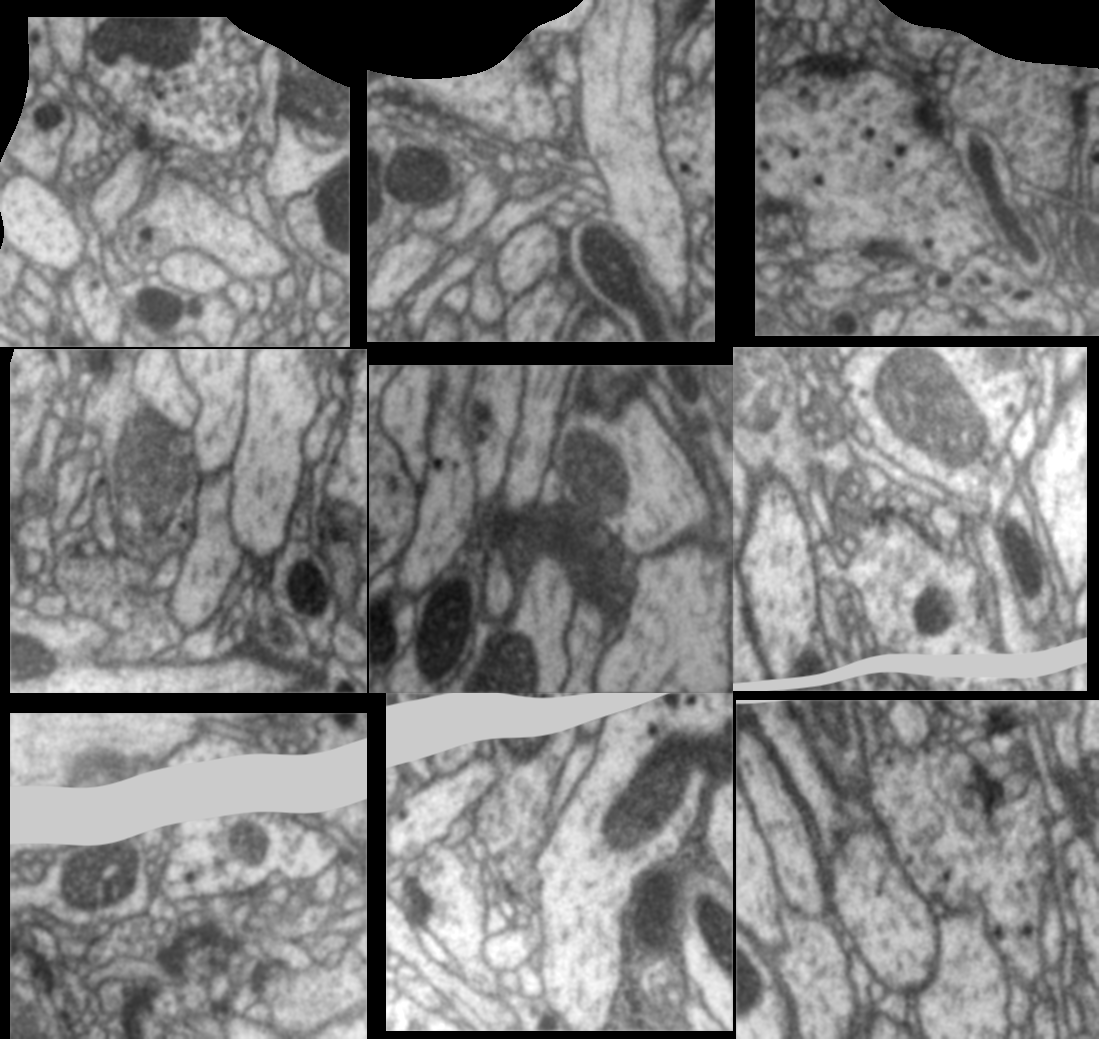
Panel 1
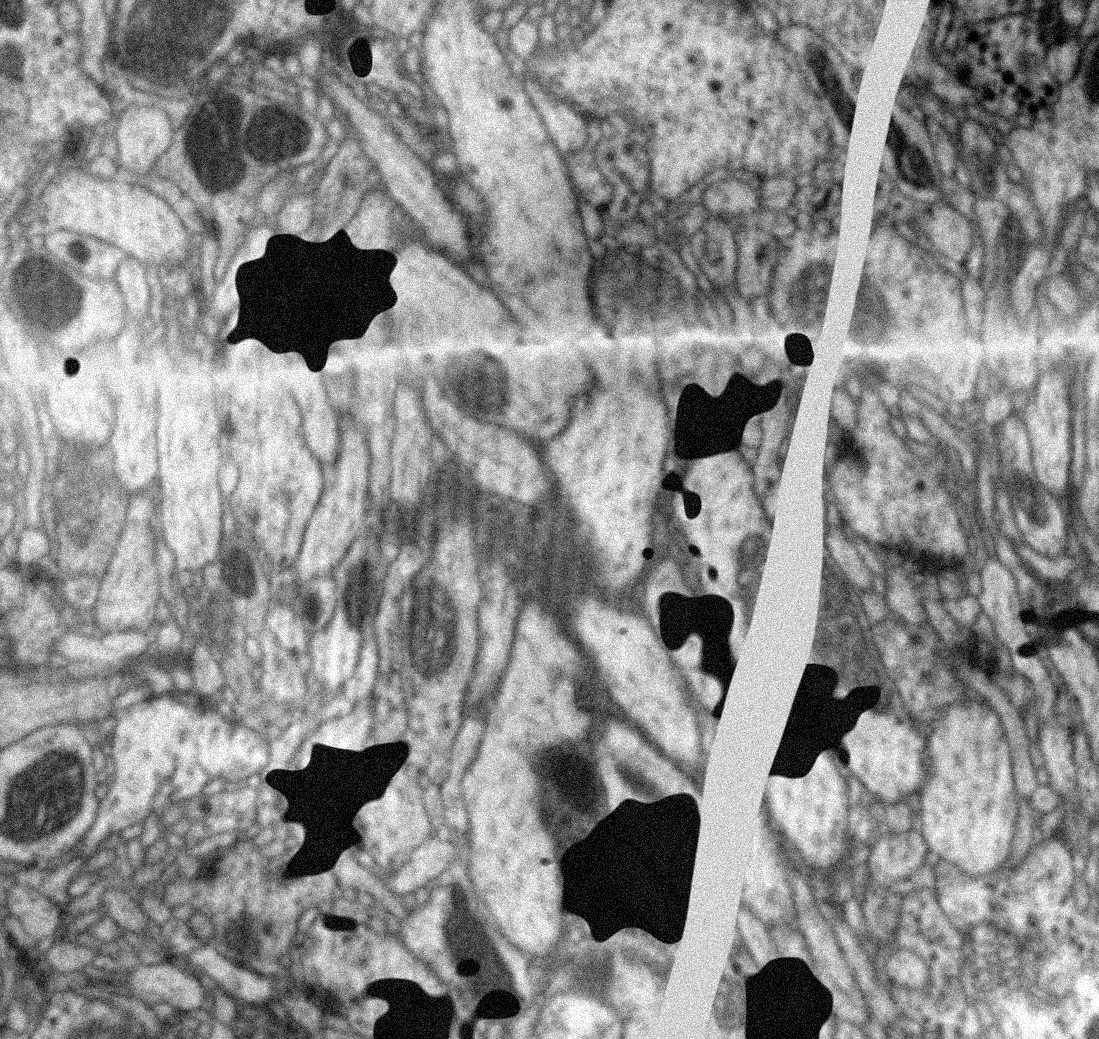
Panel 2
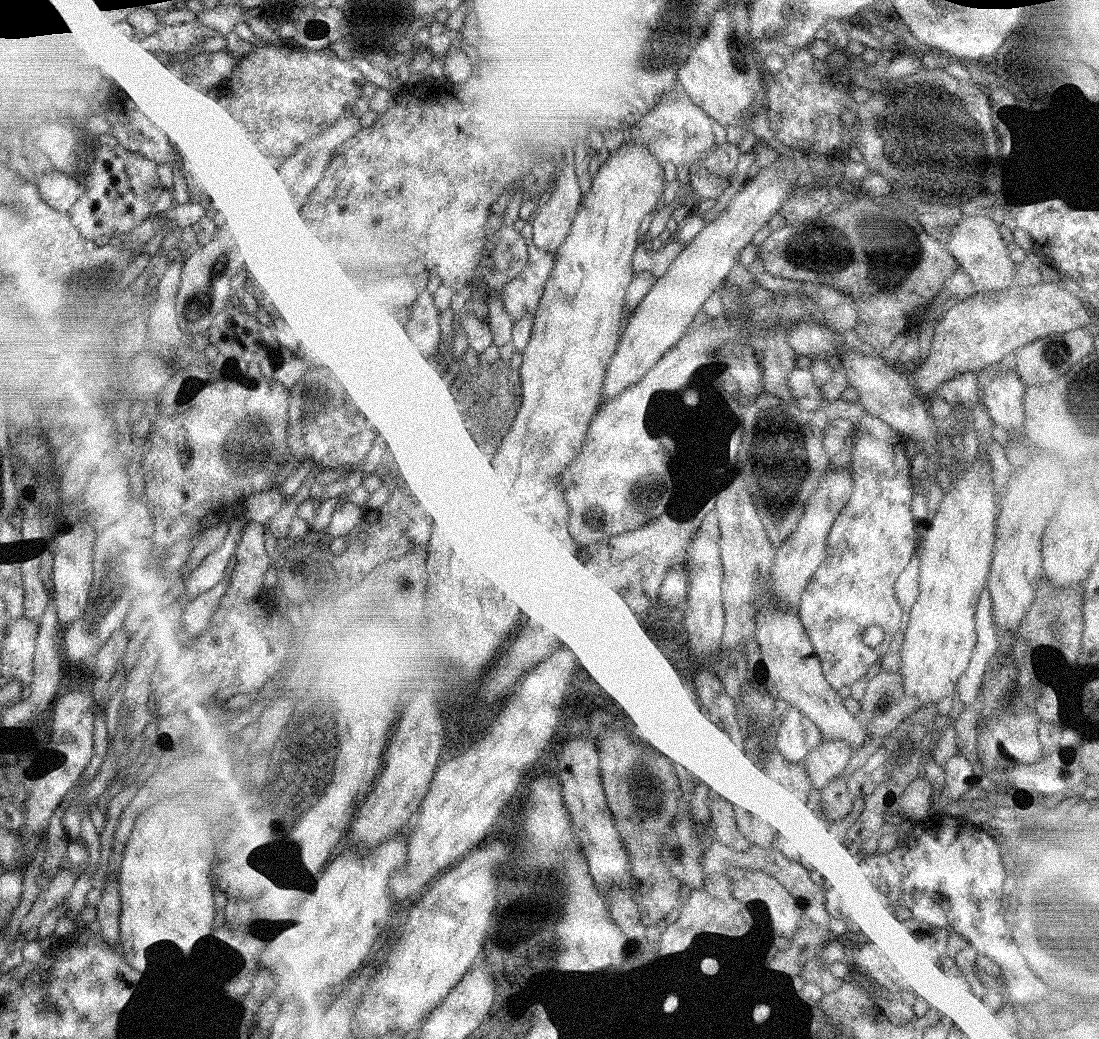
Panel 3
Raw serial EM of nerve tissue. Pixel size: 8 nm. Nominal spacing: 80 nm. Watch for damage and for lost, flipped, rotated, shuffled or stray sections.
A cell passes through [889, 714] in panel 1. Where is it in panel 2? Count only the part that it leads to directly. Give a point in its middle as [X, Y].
[901, 598]

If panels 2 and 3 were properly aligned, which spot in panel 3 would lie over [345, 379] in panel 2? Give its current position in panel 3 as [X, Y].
[773, 500]

